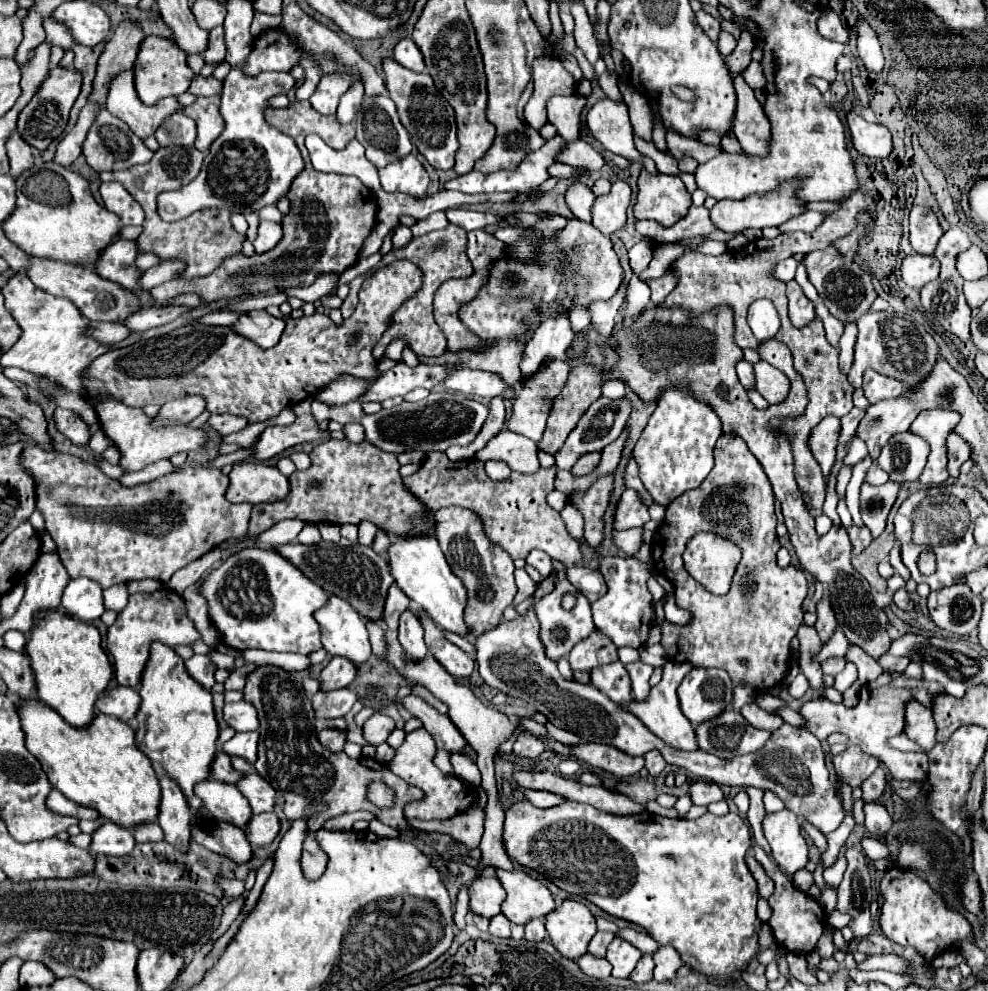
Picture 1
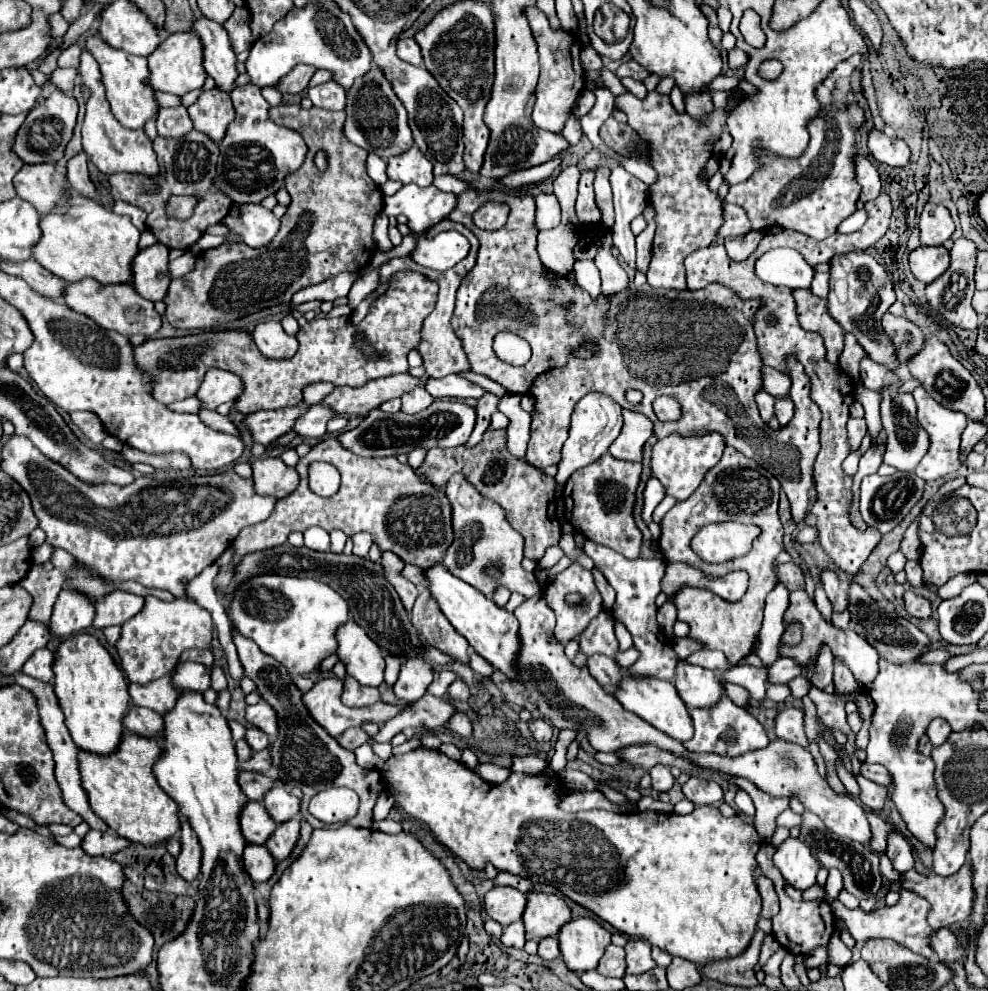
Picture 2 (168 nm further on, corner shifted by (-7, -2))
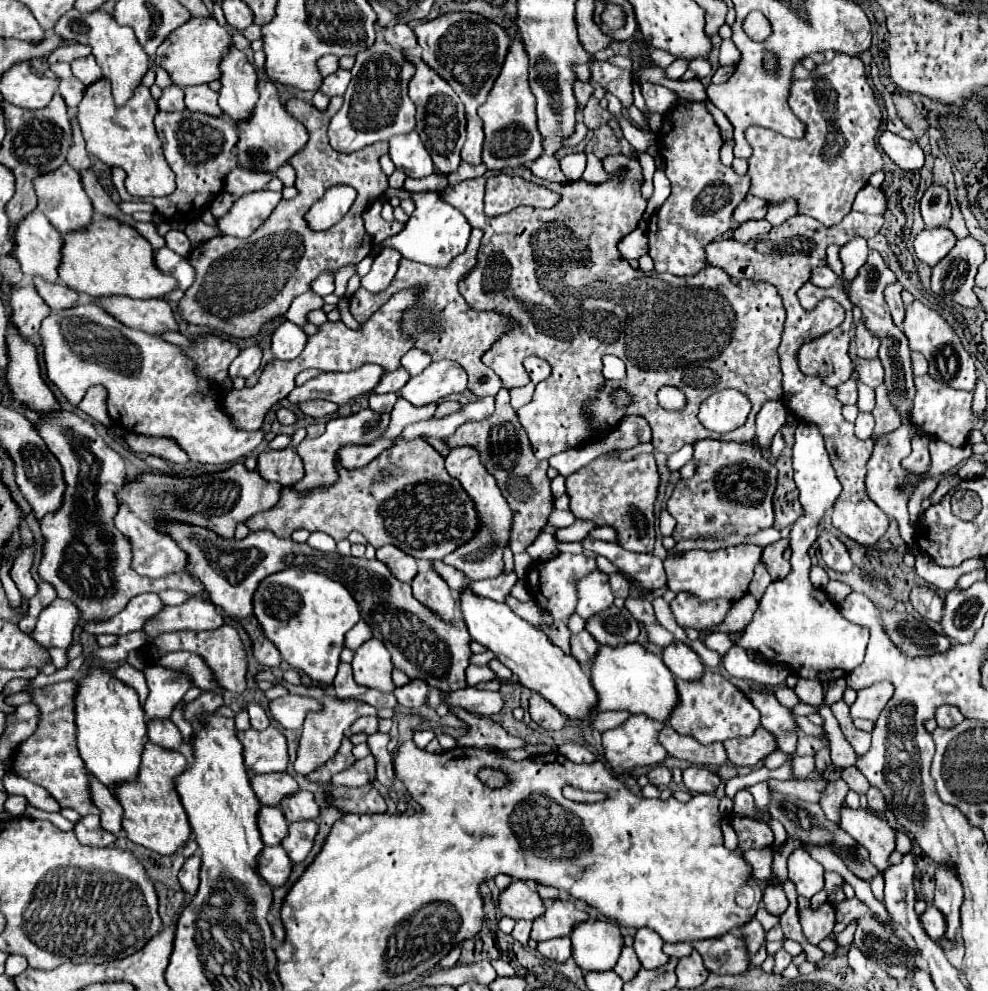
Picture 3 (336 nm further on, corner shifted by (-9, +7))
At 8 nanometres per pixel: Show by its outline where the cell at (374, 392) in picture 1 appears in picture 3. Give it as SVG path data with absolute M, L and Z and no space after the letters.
M364 364L364 368L356 368L352 372L320 372L316 378L308 380L304 386L294 388L288 396L290 402L298 404L304 400L332 400L336 404L346 404L348 400L372 392L380 382L384 370L374 364Z

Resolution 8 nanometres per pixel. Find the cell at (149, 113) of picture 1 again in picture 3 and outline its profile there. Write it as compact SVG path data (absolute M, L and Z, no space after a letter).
M94 10L88 14L68 12L56 22L54 34L60 36L64 42L72 40L72 42L88 44L92 48L92 54L94 54L98 66L102 68L102 74L112 82L112 94L114 94L114 100L118 106L124 104L132 96L132 92L140 84L142 76L148 72L150 58L144 52L144 48L140 46L140 42L136 40L132 28L116 24L116 20L112 20L112 16L102 10Z

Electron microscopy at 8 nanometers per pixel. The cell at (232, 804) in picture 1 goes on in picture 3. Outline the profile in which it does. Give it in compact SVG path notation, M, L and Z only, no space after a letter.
M262 806L258 814L258 828L266 846L278 846L288 836L288 822L280 808Z

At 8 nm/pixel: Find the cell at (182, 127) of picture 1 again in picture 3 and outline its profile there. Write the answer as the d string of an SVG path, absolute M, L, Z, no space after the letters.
M168 86L162 90L162 96L158 98L158 108L164 112L178 112L184 110L184 92L180 86Z

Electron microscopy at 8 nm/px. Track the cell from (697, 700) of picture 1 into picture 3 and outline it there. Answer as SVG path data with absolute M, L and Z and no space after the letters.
M676 642L662 652L662 660L668 666L668 670L682 680L700 680L704 666L698 658L698 654L684 642Z

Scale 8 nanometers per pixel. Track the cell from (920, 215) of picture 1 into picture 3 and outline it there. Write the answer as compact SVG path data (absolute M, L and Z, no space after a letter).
M928 186L920 200L920 212L926 222L926 228L946 226L950 220L950 202L948 202L948 190L946 186Z

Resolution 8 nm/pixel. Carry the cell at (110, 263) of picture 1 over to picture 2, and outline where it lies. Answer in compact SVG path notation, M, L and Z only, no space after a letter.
M162 243L144 247L132 261L132 287L148 301L160 301L166 295L168 273L168 249Z

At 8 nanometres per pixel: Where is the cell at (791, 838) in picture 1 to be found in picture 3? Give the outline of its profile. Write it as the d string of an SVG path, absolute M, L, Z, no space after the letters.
M798 848L788 858L788 878L796 886L798 896L812 898L816 892L824 888L824 868L804 848Z

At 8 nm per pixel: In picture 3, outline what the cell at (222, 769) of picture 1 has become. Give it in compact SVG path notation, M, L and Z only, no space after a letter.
M272 772L264 776L250 776L250 784L264 806L280 806L280 802L300 790L298 782L288 772Z

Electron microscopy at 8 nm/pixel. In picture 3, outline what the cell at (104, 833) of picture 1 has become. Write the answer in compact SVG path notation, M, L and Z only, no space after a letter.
M90 814L90 816L84 816L76 822L74 826L74 832L78 836L78 840L86 846L112 846L116 836L112 836L110 832L106 832L100 822L96 822L96 816Z

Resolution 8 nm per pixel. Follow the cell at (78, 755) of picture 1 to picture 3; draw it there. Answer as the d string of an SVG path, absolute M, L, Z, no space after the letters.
M146 742L138 778L134 782L120 784L114 790L116 798L120 800L120 804L124 808L122 826L134 844L140 844L140 846L150 848L164 856L172 856L188 842L192 830L190 830L188 816L182 808L180 796L174 786L174 778L180 776L180 772L184 772L186 766L188 766L188 762L180 752L166 750L152 742Z

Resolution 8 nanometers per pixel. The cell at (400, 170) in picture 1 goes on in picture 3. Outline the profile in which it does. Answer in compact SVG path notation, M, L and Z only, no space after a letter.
M410 132L408 136L392 136L390 158L396 168L410 178L424 178L434 172L432 158L416 132Z

